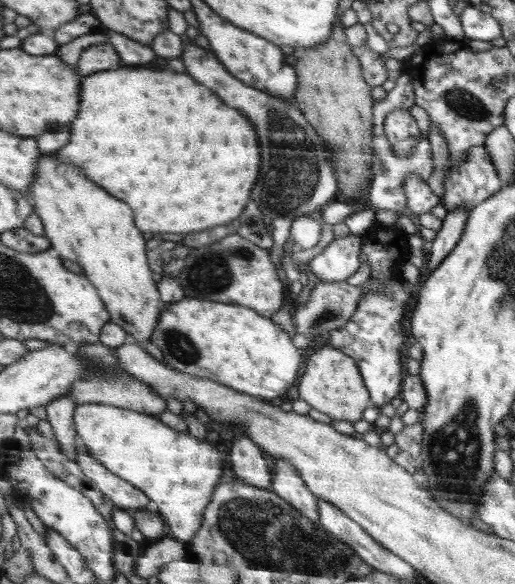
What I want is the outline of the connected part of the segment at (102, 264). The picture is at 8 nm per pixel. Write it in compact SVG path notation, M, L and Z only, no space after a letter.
M58 151L51 153L43 152L42 162L38 163L38 178L34 181L34 187L30 189L30 196L32 196L37 212L41 215L42 220L44 220L47 230L46 235L50 237L50 240L53 240L55 249L60 251L62 256L66 259L72 259L79 262L84 267L84 274L97 285L101 297L105 300L106 306L110 309L110 313L112 313L112 323L118 324L126 329L130 335L131 341L143 345L150 342L154 332L157 330L158 324L160 324L162 320L162 313L167 304L162 300L159 283L156 283L156 280L154 280L154 269L149 261L148 239L150 236L141 228L138 228L137 220L134 220L134 210L130 208L130 204L126 204L124 200L118 200L116 196L108 194L105 188L102 188L96 181L92 181L92 179L88 178L88 175L86 175L86 172L84 172L82 167L78 167L78 165L74 165L74 163L64 163L64 161L58 158Z

